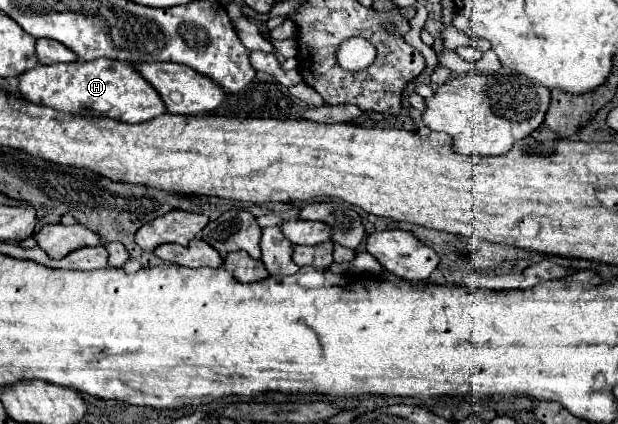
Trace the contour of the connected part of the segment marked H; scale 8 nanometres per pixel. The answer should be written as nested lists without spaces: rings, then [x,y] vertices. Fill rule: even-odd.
[[[112,58],[50,66],[38,64],[20,76],[20,94],[34,104],[50,106],[60,112],[80,114],[84,108],[90,108],[98,116],[108,116],[122,122],[146,122],[166,112],[160,94],[142,78],[134,64]]]

